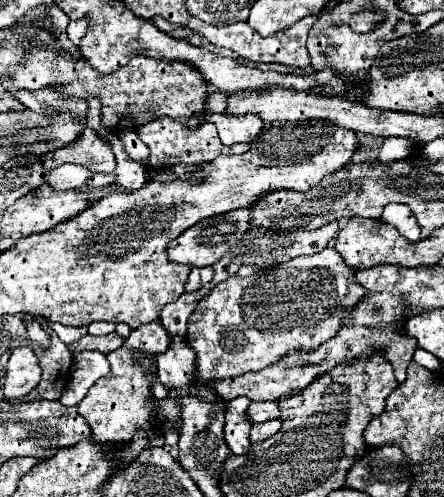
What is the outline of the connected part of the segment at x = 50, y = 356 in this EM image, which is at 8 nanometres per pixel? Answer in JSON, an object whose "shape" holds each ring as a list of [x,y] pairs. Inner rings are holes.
{"shape":[[[39,319],[39,325],[51,335],[51,345],[47,349],[37,349],[37,355],[43,363],[43,381],[31,393],[21,397],[19,401],[35,401],[35,399],[59,399],[61,391],[69,379],[69,365],[73,361],[73,353],[67,345],[49,329],[49,323]]]}

